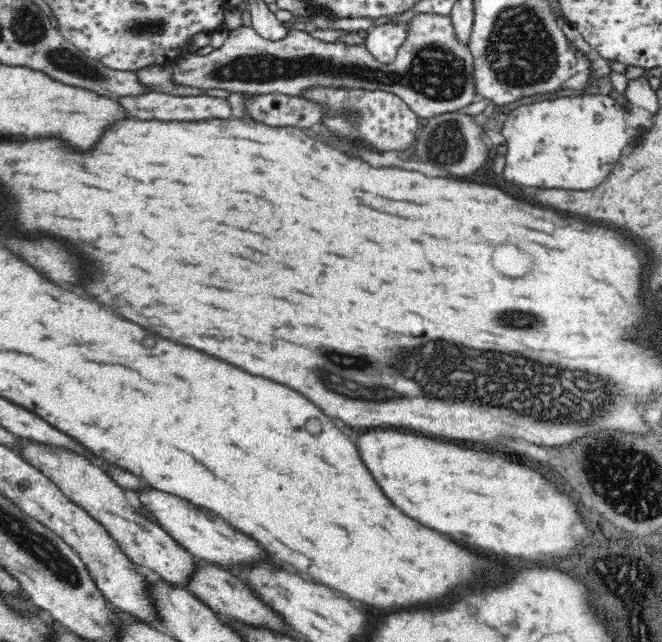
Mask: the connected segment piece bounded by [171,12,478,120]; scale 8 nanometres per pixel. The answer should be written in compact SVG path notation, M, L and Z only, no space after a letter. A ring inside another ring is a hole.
M418 12L406 23L406 38L402 40L400 48L395 56L394 62L390 64L382 64L378 62L373 56L372 53L365 48L365 45L362 44L344 44L343 42L326 42L320 40L319 38L314 38L309 32L290 29L289 33L280 40L266 40L262 38L257 30L252 26L241 25L234 30L229 32L229 35L226 37L226 40L223 42L221 47L215 48L211 53L206 55L197 55L195 52L192 52L188 49L186 52L183 52L171 62L172 67L174 68L174 80L176 83L191 86L194 88L205 88L205 89L222 89L230 90L230 92L244 93L249 92L250 94L260 94L265 95L268 93L280 93L286 94L289 96L304 96L303 92L312 88L332 88L332 89L362 89L362 90L375 90L375 91L384 91L391 92L395 94L396 97L399 97L408 107L410 107L414 113L416 113L420 120L424 118L432 118L436 114L444 114L446 112L462 111L465 106L473 103L478 99L478 95L475 88L474 81L474 70L473 70L473 56L469 45L464 44L459 41L459 38L456 36L451 17L449 14L436 14L435 12Z

